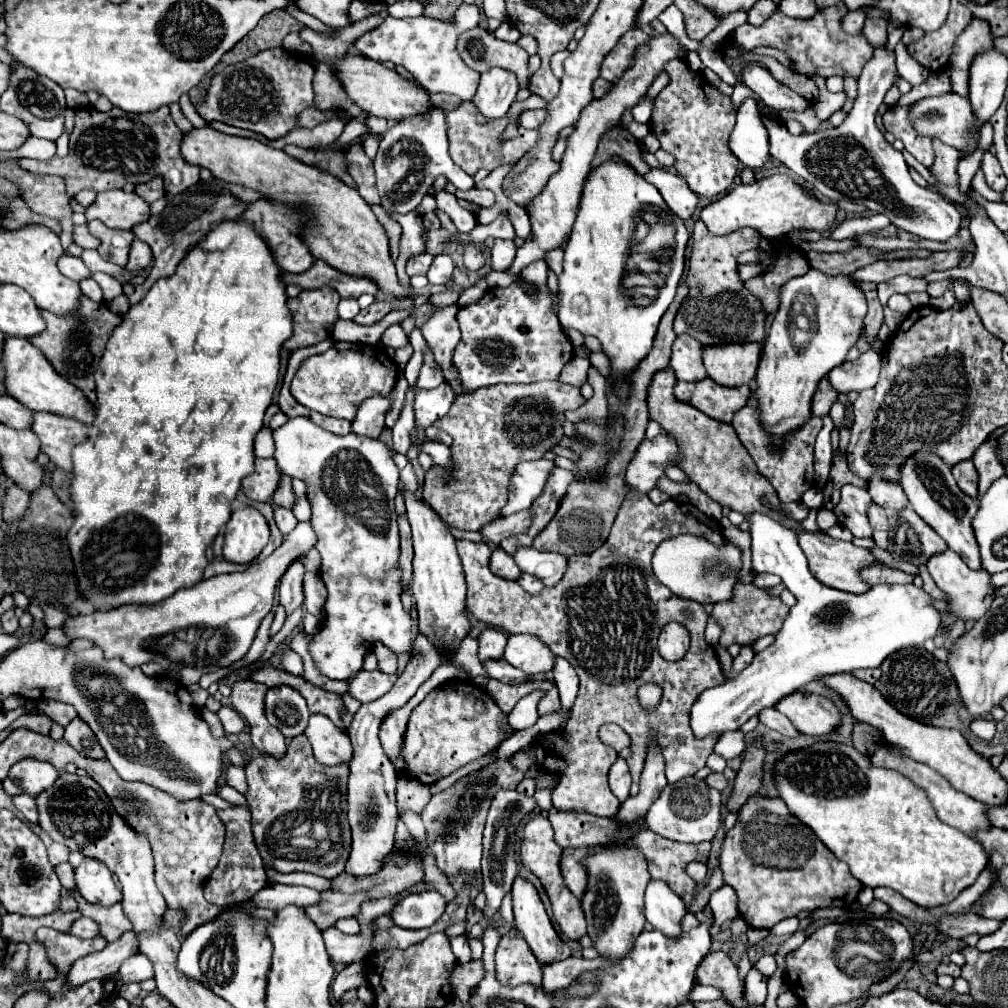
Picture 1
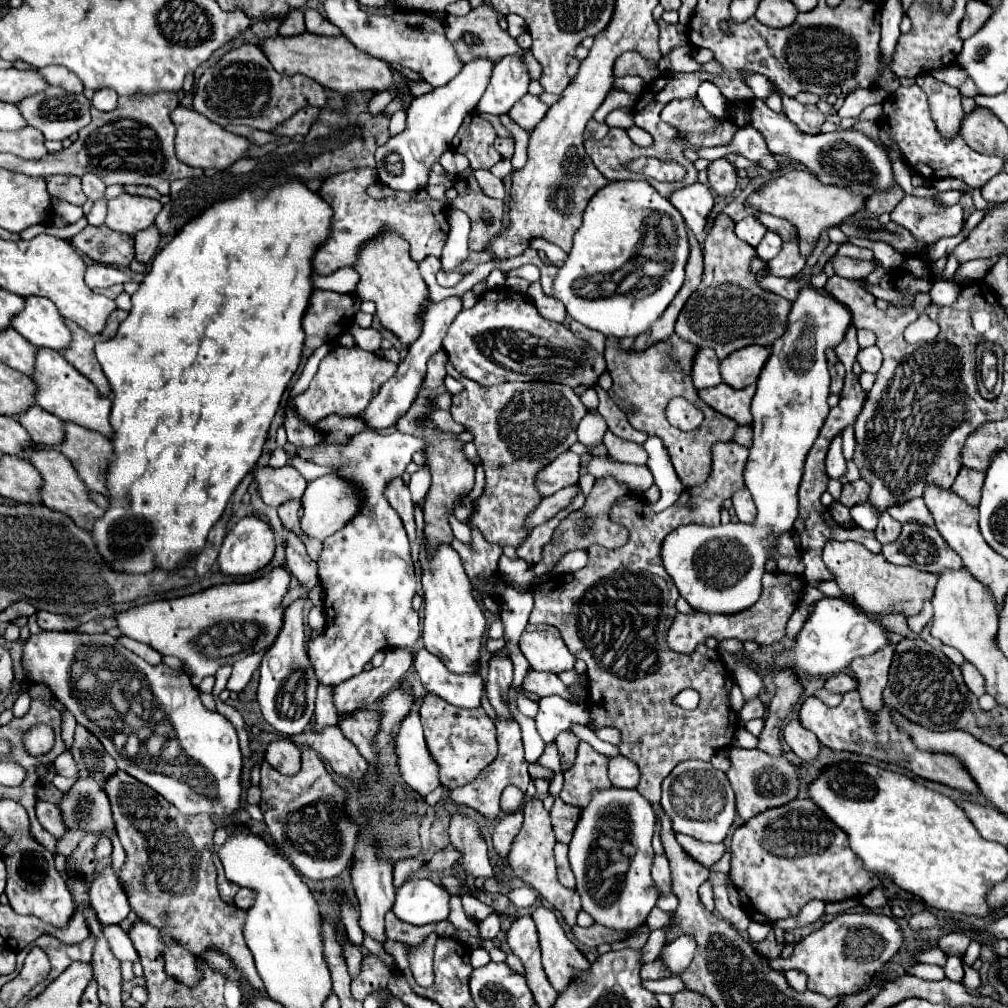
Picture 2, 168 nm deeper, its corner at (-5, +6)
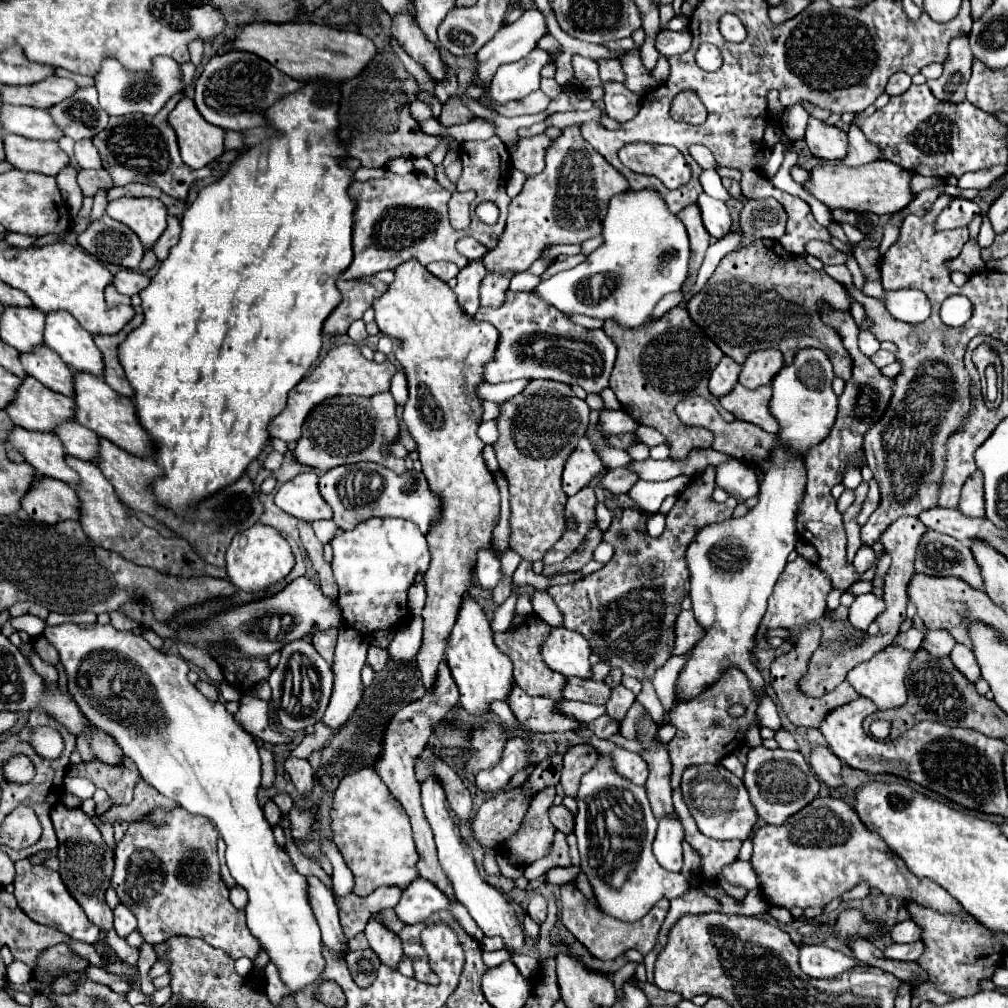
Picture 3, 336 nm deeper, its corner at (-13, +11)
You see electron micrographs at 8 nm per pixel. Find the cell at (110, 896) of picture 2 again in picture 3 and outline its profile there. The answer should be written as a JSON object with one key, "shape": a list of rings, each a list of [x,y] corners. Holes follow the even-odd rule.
{"shape":[[[117,904],[113,908],[115,914],[115,932],[125,938],[129,932],[133,932],[137,928],[137,920],[133,916],[133,912],[129,912],[129,908],[125,908],[125,904]]]}

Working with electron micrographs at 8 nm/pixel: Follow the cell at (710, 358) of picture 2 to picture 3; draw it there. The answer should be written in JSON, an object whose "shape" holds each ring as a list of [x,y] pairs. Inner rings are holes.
{"shape":[[[723,356],[709,378],[709,392],[717,398],[731,392],[733,386],[737,384],[739,372],[741,372],[741,366],[735,360],[731,360],[729,356]]]}

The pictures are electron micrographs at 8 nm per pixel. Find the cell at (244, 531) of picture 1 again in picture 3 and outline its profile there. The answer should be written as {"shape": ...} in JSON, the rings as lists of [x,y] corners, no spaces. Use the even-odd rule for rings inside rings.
{"shape":[[[255,524],[253,528],[239,532],[237,536],[233,536],[227,548],[227,578],[231,580],[233,586],[247,592],[259,592],[283,580],[293,568],[293,564],[295,560],[287,540],[273,526],[267,524]]]}

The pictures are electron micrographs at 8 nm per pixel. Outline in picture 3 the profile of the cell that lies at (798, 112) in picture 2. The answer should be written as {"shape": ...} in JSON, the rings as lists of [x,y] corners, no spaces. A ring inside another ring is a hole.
{"shape":[[[809,116],[805,142],[811,154],[825,158],[825,160],[839,160],[847,154],[847,132],[815,116]]]}

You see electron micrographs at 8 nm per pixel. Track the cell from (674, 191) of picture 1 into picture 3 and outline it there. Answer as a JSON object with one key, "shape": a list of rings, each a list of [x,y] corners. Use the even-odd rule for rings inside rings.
{"shape":[[[703,192],[697,198],[697,206],[701,210],[703,224],[713,238],[723,238],[725,234],[731,232],[731,216],[725,202],[715,200]]]}

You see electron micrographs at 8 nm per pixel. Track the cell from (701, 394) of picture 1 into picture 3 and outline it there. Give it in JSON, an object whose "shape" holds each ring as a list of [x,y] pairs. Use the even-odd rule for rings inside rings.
{"shape":[[[737,384],[733,392],[721,396],[719,402],[725,406],[725,410],[735,414],[737,420],[753,422],[761,426],[765,432],[775,434],[779,426],[777,426],[777,420],[769,414],[769,398],[771,398],[771,386],[749,390]]]}

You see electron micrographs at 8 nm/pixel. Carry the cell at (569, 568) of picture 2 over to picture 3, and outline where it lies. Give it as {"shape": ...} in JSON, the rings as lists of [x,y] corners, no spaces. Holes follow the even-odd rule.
{"shape":[[[601,542],[601,544],[597,546],[597,550],[593,552],[593,560],[595,560],[595,562],[601,562],[601,564],[609,562],[611,556],[613,556],[613,548],[611,548],[607,542]]]}

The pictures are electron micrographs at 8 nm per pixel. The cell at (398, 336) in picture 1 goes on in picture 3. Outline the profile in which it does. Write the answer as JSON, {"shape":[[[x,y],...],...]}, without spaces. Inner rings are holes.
{"shape":[[[355,320],[351,326],[349,326],[349,338],[353,340],[353,342],[361,342],[361,340],[365,340],[369,334],[367,334],[367,330],[365,330],[365,322],[363,320]]]}

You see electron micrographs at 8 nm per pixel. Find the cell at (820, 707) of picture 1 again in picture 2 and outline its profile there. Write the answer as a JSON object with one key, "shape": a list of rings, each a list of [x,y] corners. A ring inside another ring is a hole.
{"shape":[[[857,691],[845,693],[839,707],[827,707],[823,701],[819,701],[813,695],[807,697],[801,705],[799,721],[805,729],[809,729],[817,735],[817,739],[823,747],[829,747],[833,751],[849,751],[849,753],[857,753],[857,755],[865,755],[865,757],[883,761],[883,763],[891,763],[891,765],[909,769],[911,773],[917,773],[921,779],[929,779],[929,781],[947,785],[951,789],[957,789],[957,791],[963,791],[969,795],[975,795],[979,791],[977,783],[973,781],[973,777],[969,775],[969,771],[957,757],[947,755],[947,753],[919,751],[915,747],[913,739],[909,737],[909,733],[905,733],[903,729],[897,727],[889,707],[883,707],[875,715],[863,707]]]}

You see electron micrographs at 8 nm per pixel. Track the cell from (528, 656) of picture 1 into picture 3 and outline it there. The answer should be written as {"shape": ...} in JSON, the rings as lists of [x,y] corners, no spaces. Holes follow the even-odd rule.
{"shape":[[[551,628],[549,636],[541,644],[541,656],[551,670],[563,676],[589,678],[591,674],[591,646],[573,630]]]}

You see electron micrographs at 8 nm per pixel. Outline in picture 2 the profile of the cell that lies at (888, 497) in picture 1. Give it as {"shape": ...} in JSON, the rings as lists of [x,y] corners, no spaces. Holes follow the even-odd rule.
{"shape":[[[917,497],[915,501],[907,501],[905,505],[889,509],[889,515],[893,515],[893,519],[897,519],[899,523],[921,523],[927,527],[935,527],[935,521],[921,497]]]}

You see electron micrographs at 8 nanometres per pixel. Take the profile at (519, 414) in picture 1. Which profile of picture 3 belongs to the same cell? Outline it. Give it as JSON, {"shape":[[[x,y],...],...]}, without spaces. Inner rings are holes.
{"shape":[[[531,380],[521,394],[499,404],[495,422],[499,438],[493,448],[499,468],[509,482],[509,548],[523,560],[535,562],[541,560],[563,534],[567,494],[561,490],[561,472],[565,460],[587,430],[589,406],[563,382]]]}

